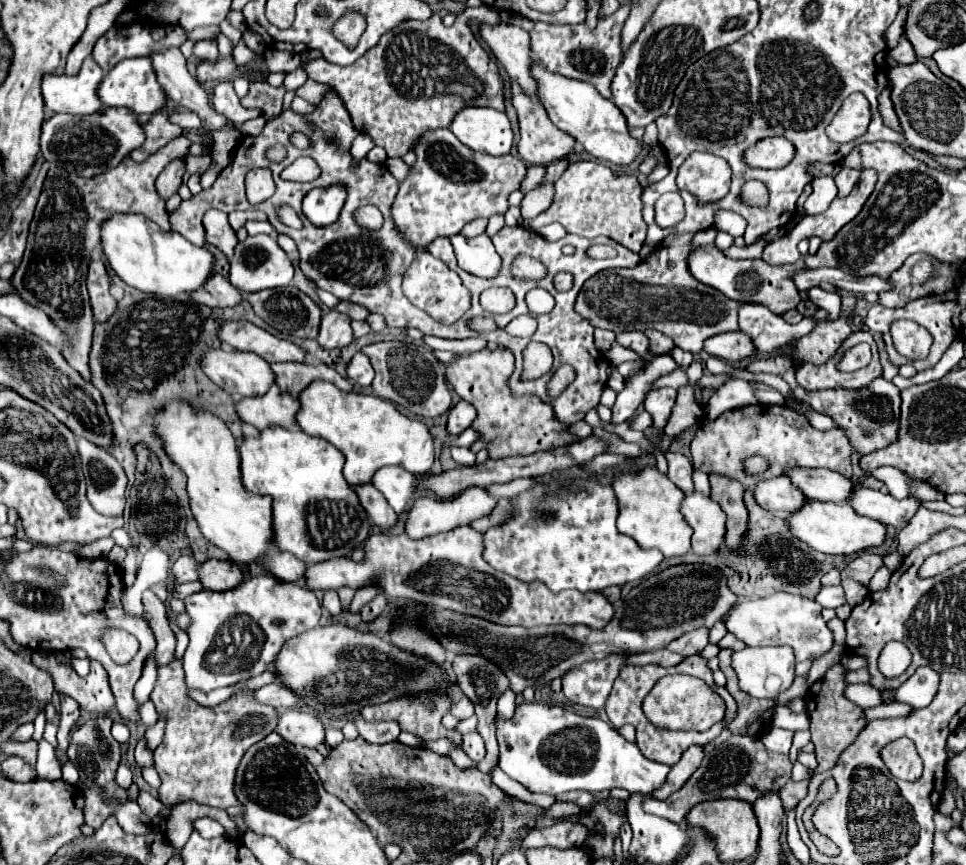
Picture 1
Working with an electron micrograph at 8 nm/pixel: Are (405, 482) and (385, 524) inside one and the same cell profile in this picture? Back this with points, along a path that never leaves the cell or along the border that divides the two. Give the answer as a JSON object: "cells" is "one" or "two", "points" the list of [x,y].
{"cells":"two","points":[[372,483],[386,497],[388,504],[390,504],[391,506],[391,509],[394,509],[394,512],[398,514]]}

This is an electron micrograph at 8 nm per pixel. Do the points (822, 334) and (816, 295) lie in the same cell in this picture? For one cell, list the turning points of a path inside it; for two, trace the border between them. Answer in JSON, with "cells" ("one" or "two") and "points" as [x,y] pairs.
{"cells":"two","points":[[826,322],[836,321],[840,317],[840,313],[842,311],[842,293]]}

